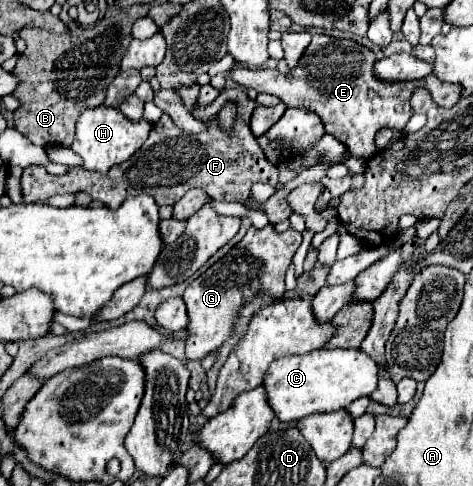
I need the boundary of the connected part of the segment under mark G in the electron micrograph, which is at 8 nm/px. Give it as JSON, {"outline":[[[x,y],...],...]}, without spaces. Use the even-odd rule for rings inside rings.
{"outline":[[[266,226],[262,230],[250,228],[240,244],[236,244],[206,274],[200,274],[196,280],[192,280],[192,284],[182,294],[182,300],[184,300],[186,310],[188,310],[186,360],[202,360],[206,354],[216,352],[220,348],[220,344],[232,334],[232,326],[234,326],[234,320],[238,316],[238,310],[244,306],[244,302],[250,300],[250,296],[256,290],[270,290],[276,298],[280,298],[284,294],[284,274],[286,274],[288,266],[292,264],[292,256],[300,248],[300,244],[302,244],[302,234],[294,232],[294,230],[276,232],[272,226]]]}

